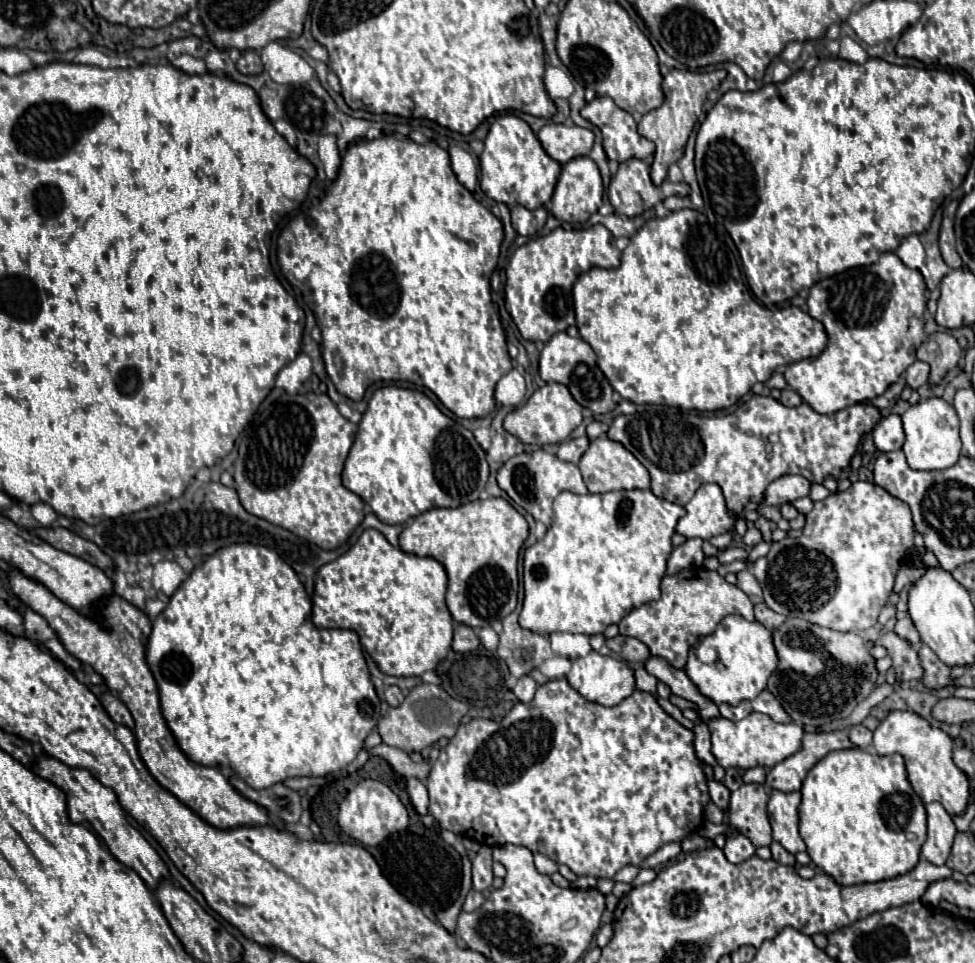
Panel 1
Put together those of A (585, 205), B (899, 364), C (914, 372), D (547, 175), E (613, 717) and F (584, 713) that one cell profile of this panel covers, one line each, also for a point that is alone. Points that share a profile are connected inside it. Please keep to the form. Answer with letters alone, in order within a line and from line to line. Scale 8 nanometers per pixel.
A
B
C
D
E F

